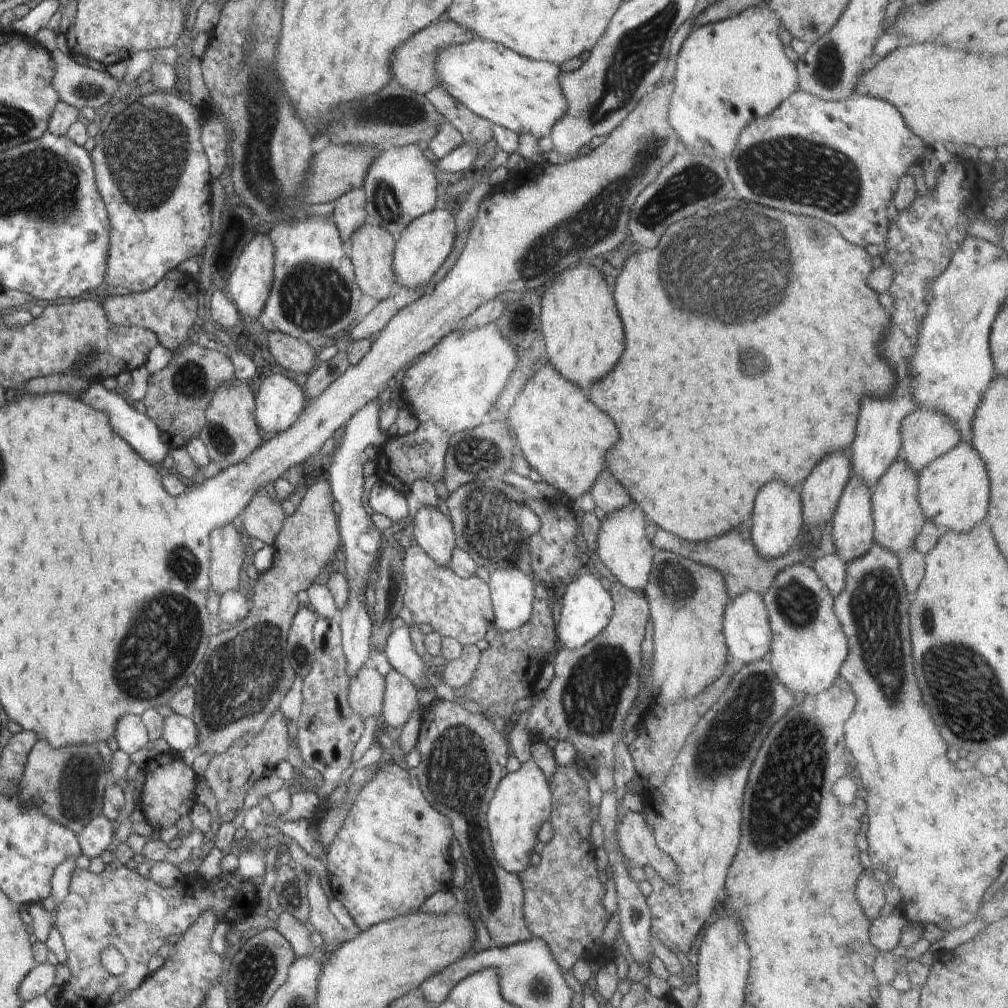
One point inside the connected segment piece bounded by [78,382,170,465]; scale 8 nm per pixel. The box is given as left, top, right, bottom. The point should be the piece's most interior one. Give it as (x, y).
(142, 433)

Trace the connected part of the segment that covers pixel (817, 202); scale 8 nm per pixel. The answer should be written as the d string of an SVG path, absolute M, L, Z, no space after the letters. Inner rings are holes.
M798 90L768 116L752 120L740 132L725 164L736 188L735 195L740 198L764 206L774 202L770 208L820 218L832 224L844 240L865 248L868 244L885 244L889 226L886 204L893 199L898 180L912 164L923 164L930 149L922 138L910 132L896 107L879 97L855 91L845 100L829 102Z

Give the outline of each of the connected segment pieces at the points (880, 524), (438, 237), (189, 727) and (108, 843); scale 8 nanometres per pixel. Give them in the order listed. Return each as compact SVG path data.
M898 458L886 474L871 487L872 518L874 520L874 543L892 550L894 554L912 550L918 532L922 530L927 517L918 502L918 472L906 464L906 460Z
M441 204L428 214L423 214L410 222L395 241L392 266L398 278L398 287L410 288L410 290L427 288L436 270L448 258L456 236L455 216L444 209Z
M173 713L163 719L162 738L173 750L181 754L184 751L195 749L198 744L198 730L191 718Z
M104 815L93 818L90 824L78 834L81 854L92 860L92 858L101 856L102 852L113 848L114 830L114 823L110 822Z

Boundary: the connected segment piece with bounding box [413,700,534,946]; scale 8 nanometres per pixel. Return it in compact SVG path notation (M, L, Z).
M439 700L422 710L416 750L420 764L413 773L424 798L450 818L453 838L460 844L467 880L479 906L479 917L492 942L506 946L532 940L534 936L523 920L524 890L520 878L496 862L488 830L488 805L498 783L508 773L506 762L512 754L505 738L484 715L472 714L454 701Z

